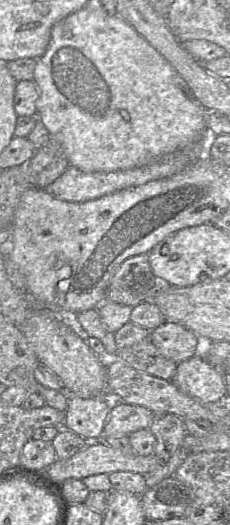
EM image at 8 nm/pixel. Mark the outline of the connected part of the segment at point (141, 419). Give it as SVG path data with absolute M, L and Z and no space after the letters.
M114 402L104 425L101 439L129 436L136 431L148 429L153 415L154 413L142 406Z

